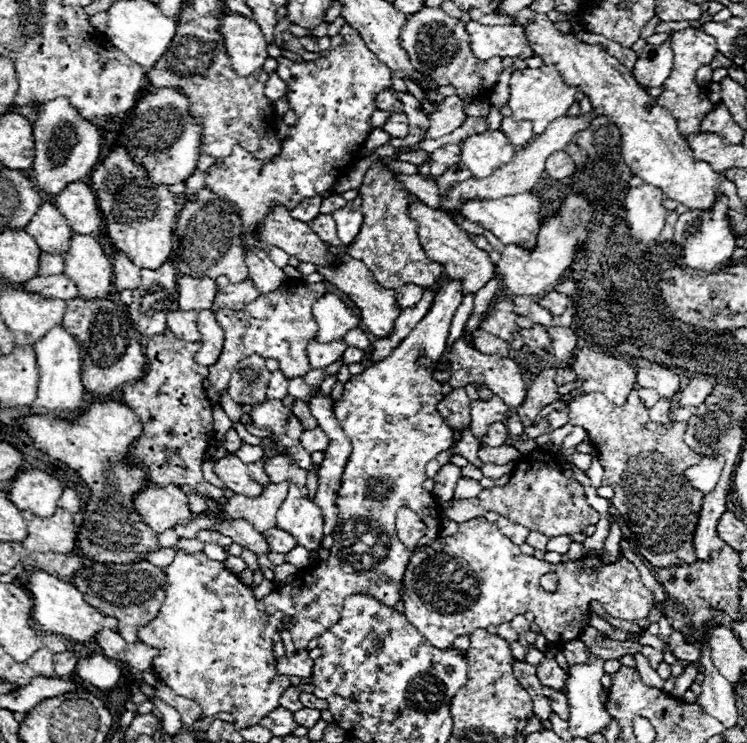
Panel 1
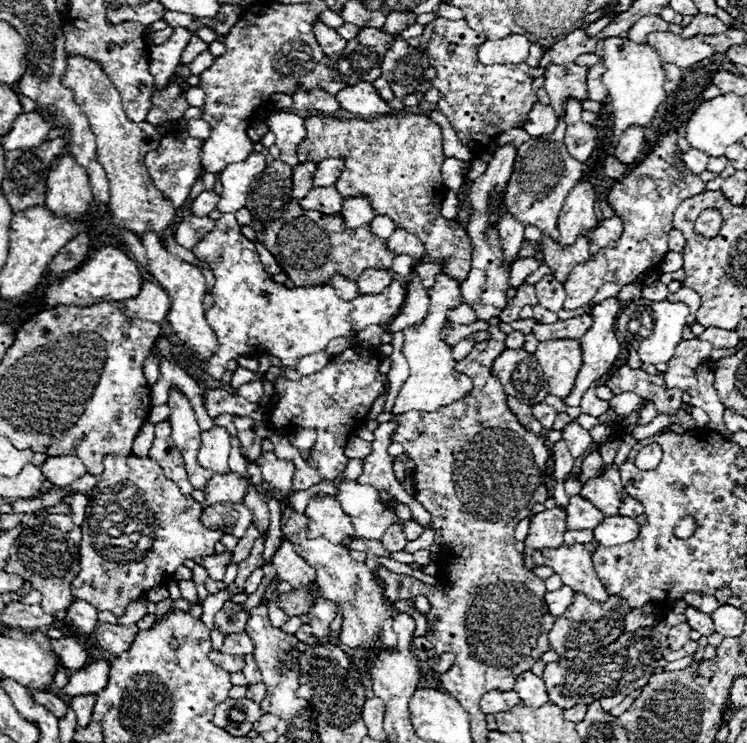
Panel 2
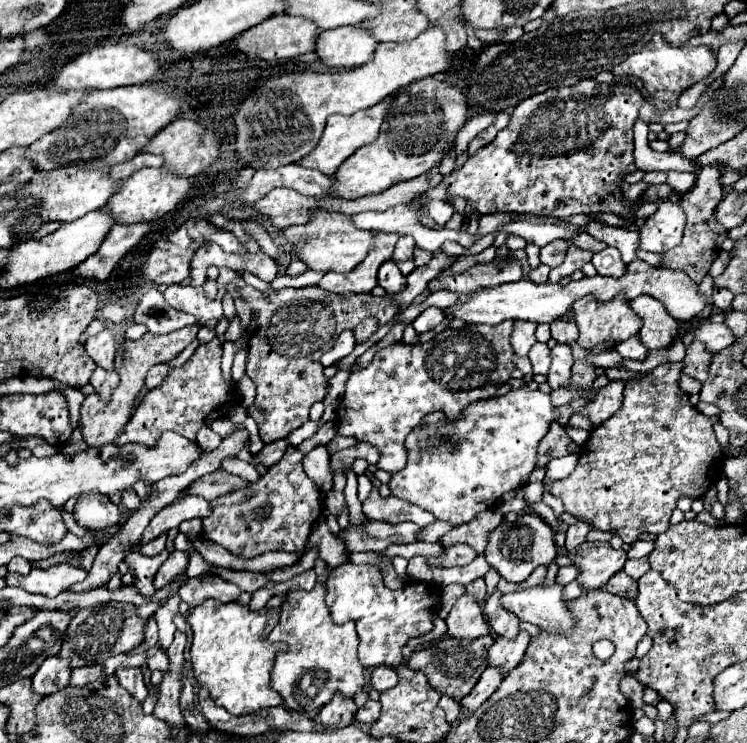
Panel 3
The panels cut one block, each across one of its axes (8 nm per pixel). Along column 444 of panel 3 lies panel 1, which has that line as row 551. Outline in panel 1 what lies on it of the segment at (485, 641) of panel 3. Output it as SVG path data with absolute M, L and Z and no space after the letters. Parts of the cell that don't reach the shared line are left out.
M632 390L628 394L624 406L614 406L602 392L586 394L586 396L570 402L568 416L570 416L570 424L582 426L588 432L592 446L598 452L598 460L604 468L602 484L614 488L614 498L610 502L618 510L620 518L624 520L628 530L634 534L632 548L638 554L642 554L654 568L692 564L696 560L696 556L694 556L694 530L698 524L704 494L700 490L694 490L684 476L686 468L694 466L702 460L702 456L696 454L684 442L684 432L688 428L686 422L676 422L676 424L652 422L648 418L648 410L642 406L636 390Z

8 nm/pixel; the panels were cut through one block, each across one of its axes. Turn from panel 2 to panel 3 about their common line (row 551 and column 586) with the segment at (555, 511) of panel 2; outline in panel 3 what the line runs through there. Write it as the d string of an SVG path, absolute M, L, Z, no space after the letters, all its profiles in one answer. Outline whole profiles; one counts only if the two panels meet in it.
M578 522L578 524L572 524L566 532L566 550L568 552L574 552L578 550L584 542L586 542L586 534L590 532L590 526L584 524L584 522Z

